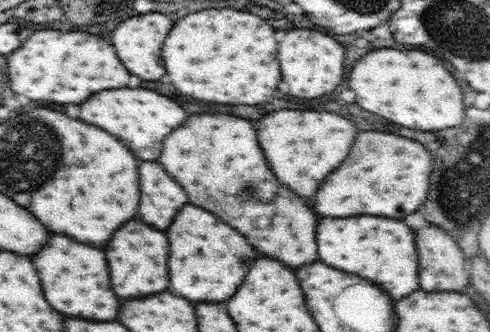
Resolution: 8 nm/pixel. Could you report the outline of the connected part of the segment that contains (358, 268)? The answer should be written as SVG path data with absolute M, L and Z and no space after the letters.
M368 214L352 218L322 218L318 222L316 238L318 256L324 264L348 274L358 274L378 284L394 300L400 300L418 288L418 256L414 234L400 220L376 218Z

